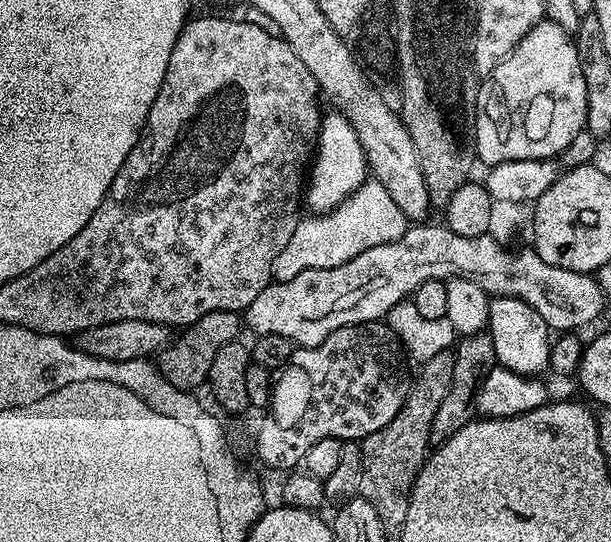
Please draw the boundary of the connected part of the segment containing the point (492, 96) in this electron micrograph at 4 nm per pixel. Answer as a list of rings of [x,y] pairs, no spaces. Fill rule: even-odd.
[[[545,17],[540,22],[534,24],[530,33],[518,41],[518,45],[512,50],[503,61],[497,65],[492,74],[487,76],[479,84],[476,97],[476,129],[474,132],[474,142],[476,144],[476,158],[484,165],[495,165],[506,161],[518,161],[519,159],[556,159],[569,145],[578,133],[585,130],[586,121],[586,79],[582,77],[582,65],[578,61],[578,49],[576,48],[575,38],[562,25],[552,22]]]

